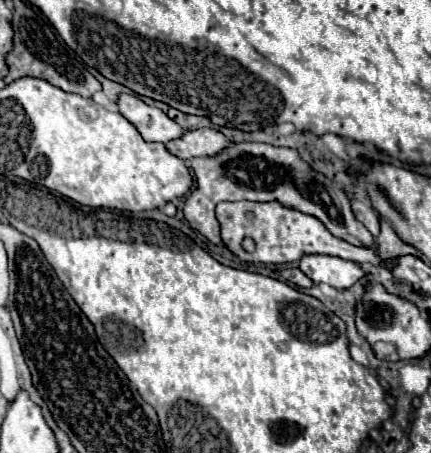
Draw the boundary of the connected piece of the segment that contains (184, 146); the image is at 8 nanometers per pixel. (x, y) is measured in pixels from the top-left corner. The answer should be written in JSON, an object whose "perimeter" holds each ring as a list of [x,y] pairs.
{"perimeter":[[[218,129],[186,131],[180,139],[166,143],[166,149],[184,161],[194,157],[212,157],[224,147],[228,147],[228,139]]]}

